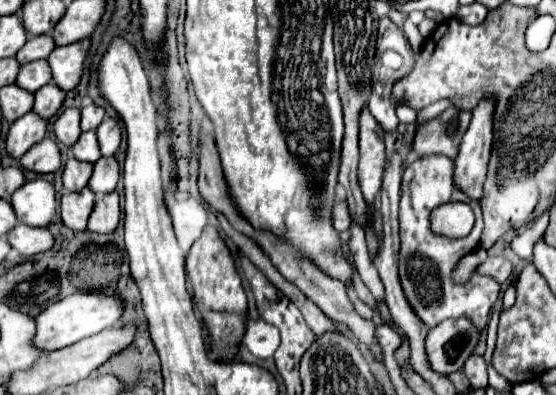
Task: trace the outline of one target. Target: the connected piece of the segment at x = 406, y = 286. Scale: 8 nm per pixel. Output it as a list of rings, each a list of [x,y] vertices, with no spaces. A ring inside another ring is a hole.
[[[426,156],[416,158],[406,166],[402,176],[402,198],[400,198],[400,262],[398,274],[400,284],[406,294],[408,304],[414,314],[428,326],[434,328],[442,320],[448,318],[468,318],[478,332],[482,332],[490,320],[490,310],[500,296],[500,284],[490,276],[480,276],[474,272],[464,284],[454,282],[456,264],[470,252],[474,252],[480,244],[482,232],[482,212],[480,202],[470,200],[458,186],[454,184],[454,162],[446,156]],[[446,202],[466,202],[474,216],[476,224],[472,232],[464,238],[448,238],[442,234],[434,234],[430,228],[430,212]]]

